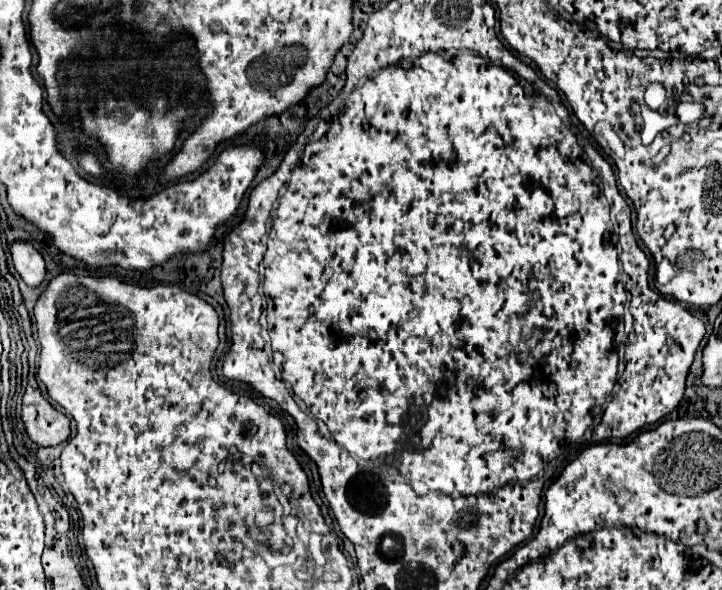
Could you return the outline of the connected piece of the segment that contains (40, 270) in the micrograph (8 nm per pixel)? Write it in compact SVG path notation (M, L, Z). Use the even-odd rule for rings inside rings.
M14 242L10 248L10 254L12 254L16 272L30 288L36 288L44 282L46 268L44 268L44 260L36 248L32 248L26 242Z

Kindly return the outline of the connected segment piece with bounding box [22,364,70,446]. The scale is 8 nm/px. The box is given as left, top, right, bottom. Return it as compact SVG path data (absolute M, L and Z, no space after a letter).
M34 364L28 376L28 388L22 398L22 422L28 438L38 446L58 446L70 436L70 420L54 410L42 396L36 378Z

